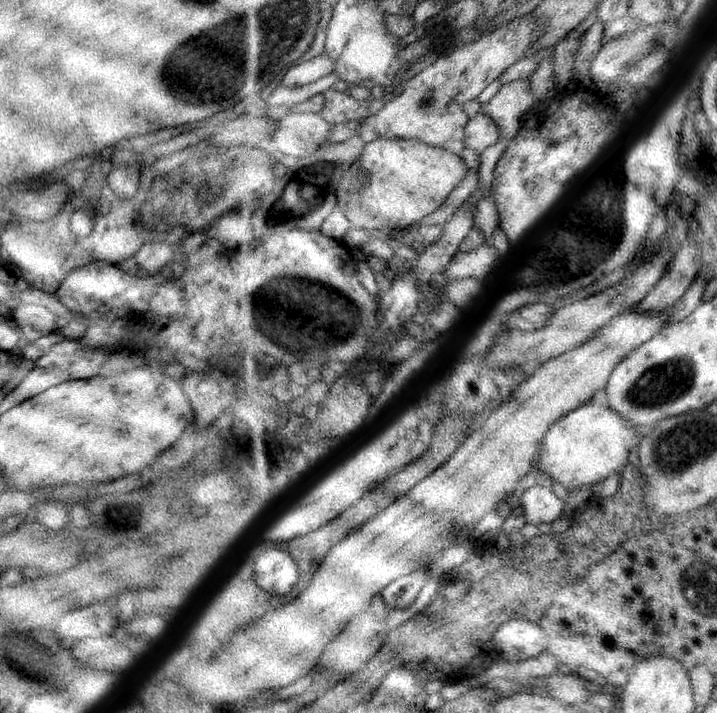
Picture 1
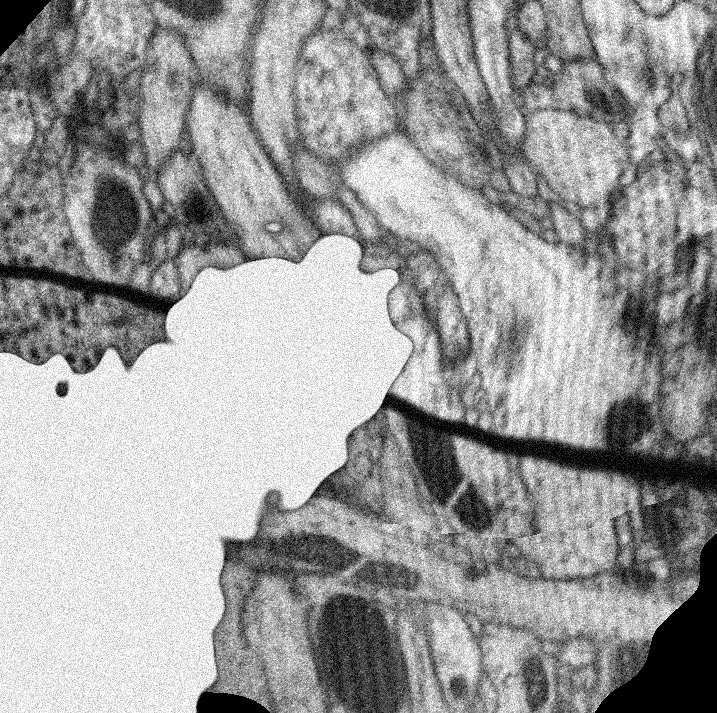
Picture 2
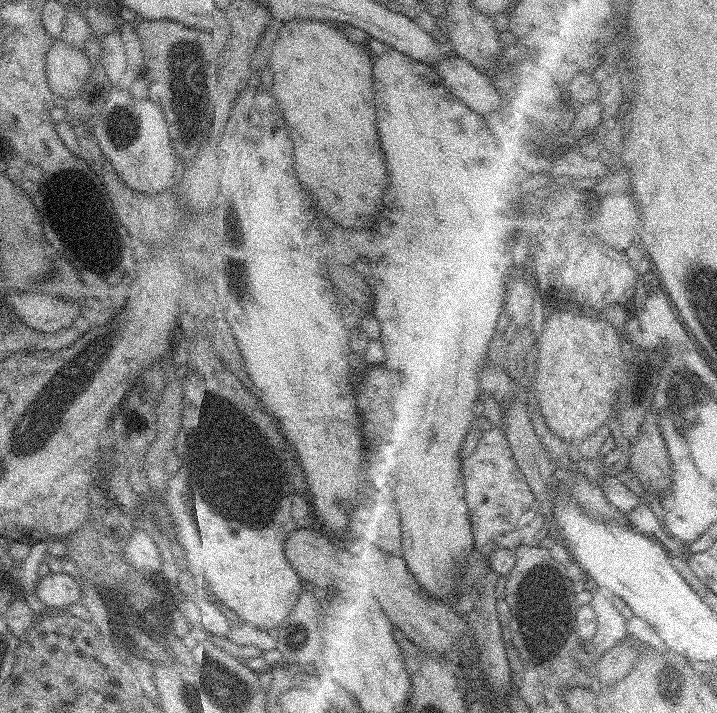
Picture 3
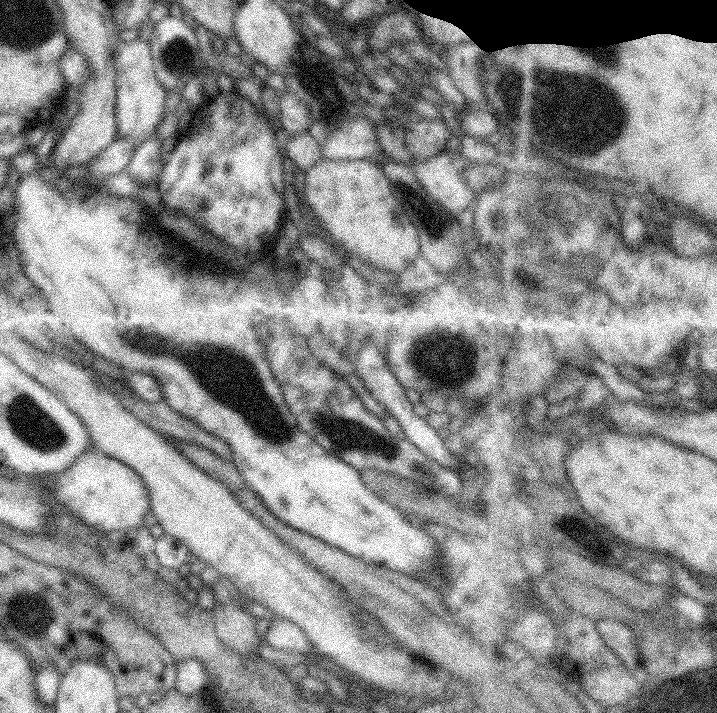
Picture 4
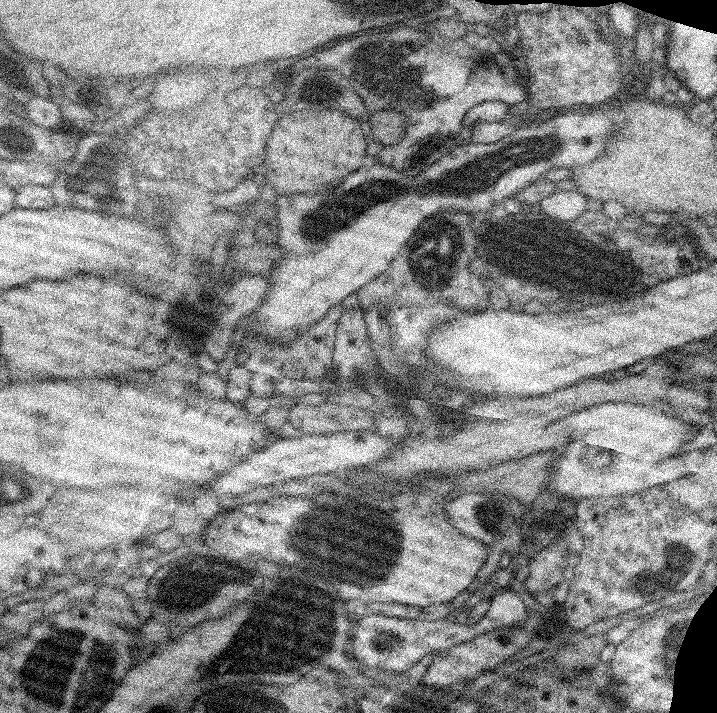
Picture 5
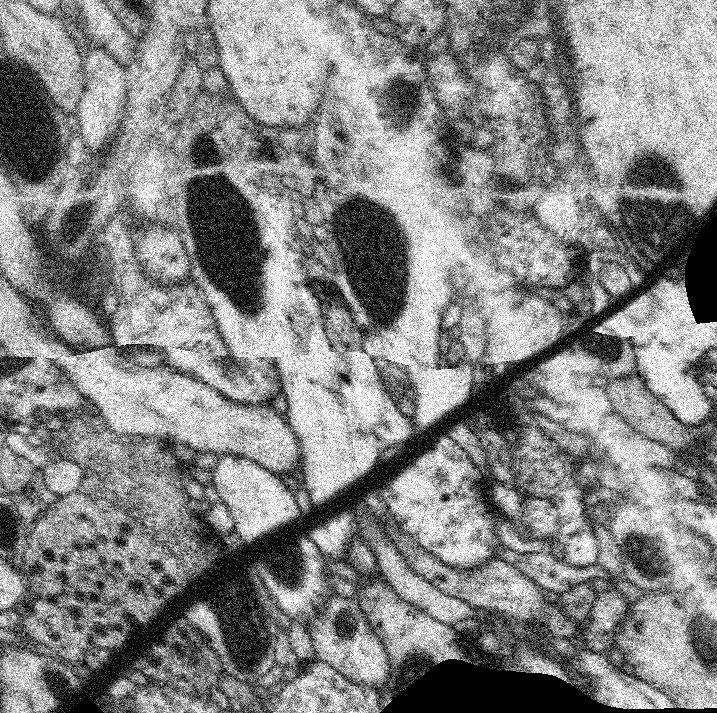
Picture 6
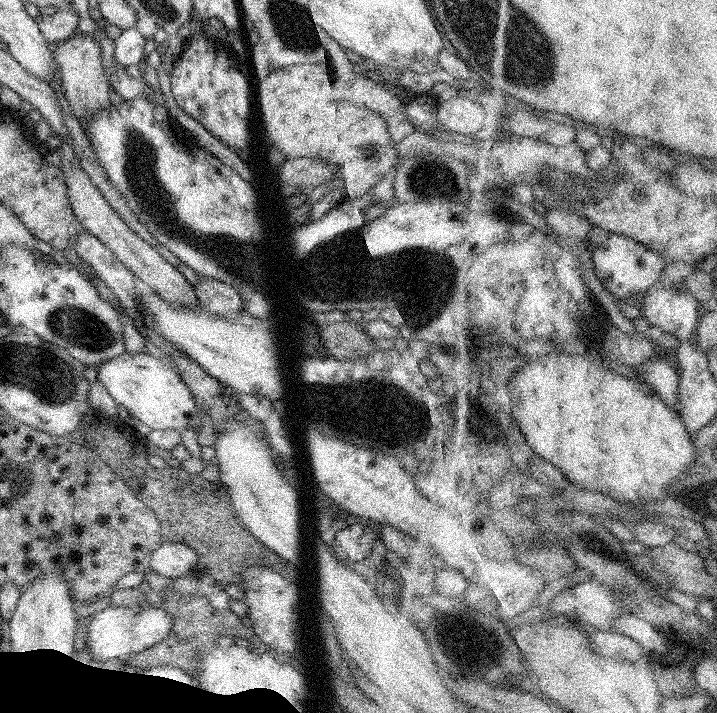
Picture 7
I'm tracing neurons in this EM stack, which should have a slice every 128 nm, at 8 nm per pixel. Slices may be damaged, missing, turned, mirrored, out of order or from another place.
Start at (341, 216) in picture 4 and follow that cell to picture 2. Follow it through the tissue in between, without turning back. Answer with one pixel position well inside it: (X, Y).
(576, 155)

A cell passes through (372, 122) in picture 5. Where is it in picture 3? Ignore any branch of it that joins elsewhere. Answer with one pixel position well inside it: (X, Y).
(648, 459)

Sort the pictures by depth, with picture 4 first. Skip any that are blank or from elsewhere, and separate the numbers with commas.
4, 1, 7, 6, 2, 3, 5

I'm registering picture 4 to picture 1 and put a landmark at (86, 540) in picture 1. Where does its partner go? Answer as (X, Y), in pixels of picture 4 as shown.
(640, 589)

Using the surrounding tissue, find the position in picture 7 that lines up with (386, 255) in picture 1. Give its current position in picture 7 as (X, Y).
(296, 202)

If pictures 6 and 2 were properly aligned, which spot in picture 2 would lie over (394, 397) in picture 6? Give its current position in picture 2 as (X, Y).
(414, 259)

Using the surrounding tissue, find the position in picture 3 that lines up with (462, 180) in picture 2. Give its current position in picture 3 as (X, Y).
(472, 455)

